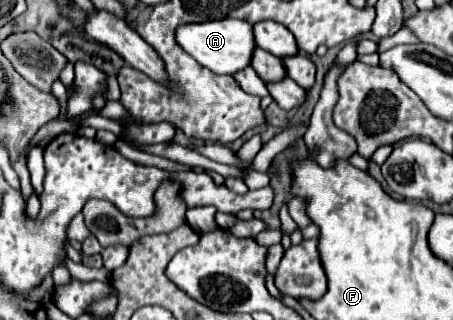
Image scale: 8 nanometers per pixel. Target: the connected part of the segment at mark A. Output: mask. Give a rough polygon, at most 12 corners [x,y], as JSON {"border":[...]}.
{"border":[[239,19],[185,23],[175,31],[217,75],[247,67],[253,27]]}

